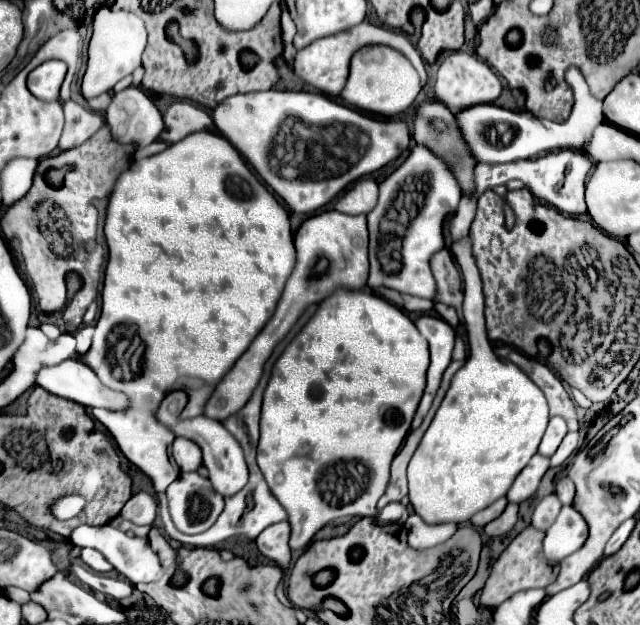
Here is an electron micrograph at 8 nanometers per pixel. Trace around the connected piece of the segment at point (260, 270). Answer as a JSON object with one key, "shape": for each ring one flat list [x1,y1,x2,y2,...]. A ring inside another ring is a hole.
{"shape":[[213,132,189,134,181,142,171,144,165,152,133,162,131,168,119,176,109,206,105,220,109,260,101,292,103,310,95,326,93,344,89,352,81,356,81,362,85,362,105,386,129,396,129,410,111,412,95,408,93,416,113,436,119,452,151,478,153,488,159,494,167,490,179,472,175,472,167,454,175,436,157,422,157,406,169,392,183,390,187,392,189,402,181,418,195,418,203,412,205,400,213,394,217,382,231,370,237,358,241,358,273,316,277,300,295,266,295,244,289,212,247,168,239,152,223,136],[109,340,123,340,125,370,119,370,109,362],[133,346,137,354,127,354]]}

